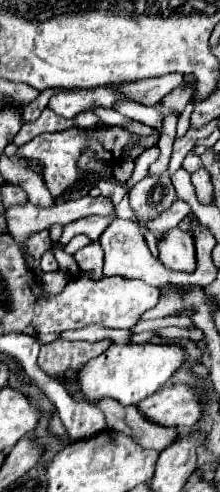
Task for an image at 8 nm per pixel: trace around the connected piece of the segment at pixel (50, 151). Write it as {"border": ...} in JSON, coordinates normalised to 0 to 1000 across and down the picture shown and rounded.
{"border":[[[441,256],[441,260],[395,260],[395,264],[359,264],[359,260],[314,260],[286,268],[250,268],[250,272],[177,272],[159,276],[141,289],[123,289],[114,297],[95,297],[77,305],[77,317],[132,321],[132,325],[177,325],[195,333],[195,366],[223,382],[223,390],[268,402],[295,390],[314,390],[323,382],[359,378],[359,374],[441,374],[459,366],[459,354],[432,346],[386,346],[359,337],[359,321],[395,309],[423,305],[432,325],[459,329],[468,337],[532,337],[568,325],[568,297],[586,285],[623,285],[650,301],[686,301],[695,293],[714,293],[723,285],[723,264],[695,260],[695,272],[677,276],[632,276],[586,268],[559,256]]]}

